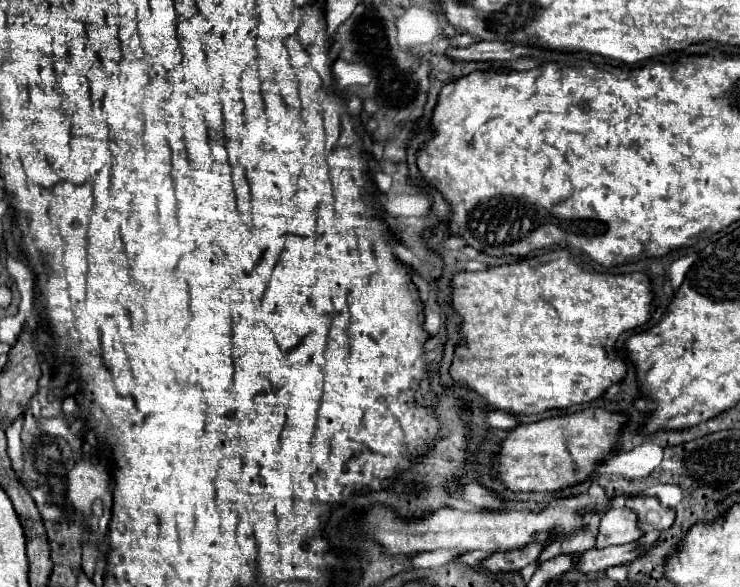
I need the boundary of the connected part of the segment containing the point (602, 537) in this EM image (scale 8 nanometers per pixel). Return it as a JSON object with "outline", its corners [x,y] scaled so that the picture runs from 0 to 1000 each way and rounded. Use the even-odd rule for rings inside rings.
{"outline":[[[823,865],[812,879],[804,934],[820,934],[828,927],[853,927],[864,920],[866,910],[869,906],[861,903],[858,872],[853,872],[850,865]]]}

